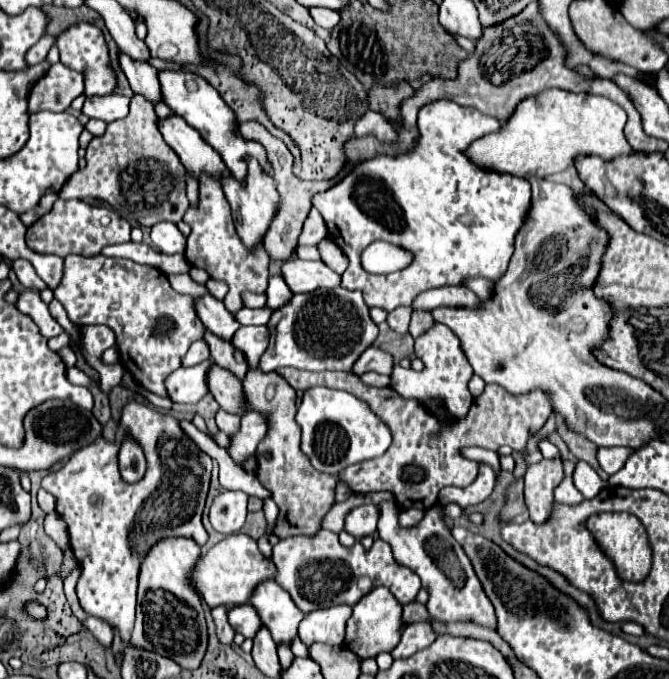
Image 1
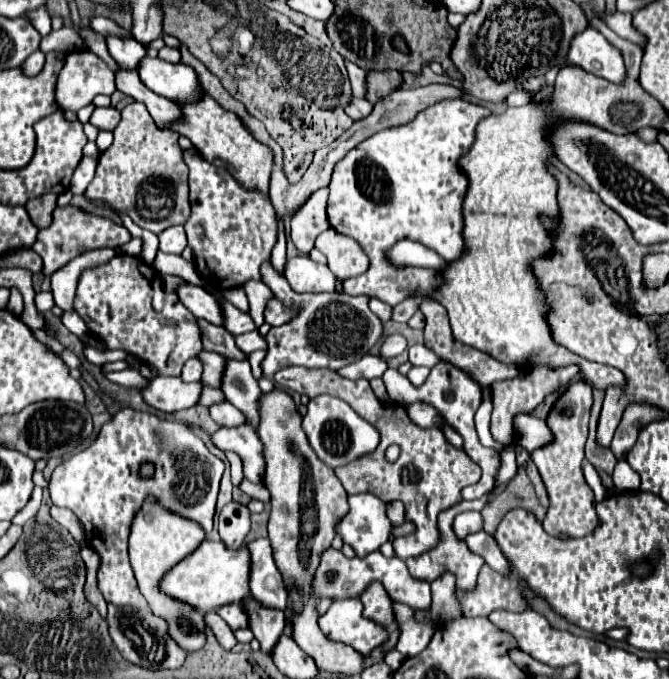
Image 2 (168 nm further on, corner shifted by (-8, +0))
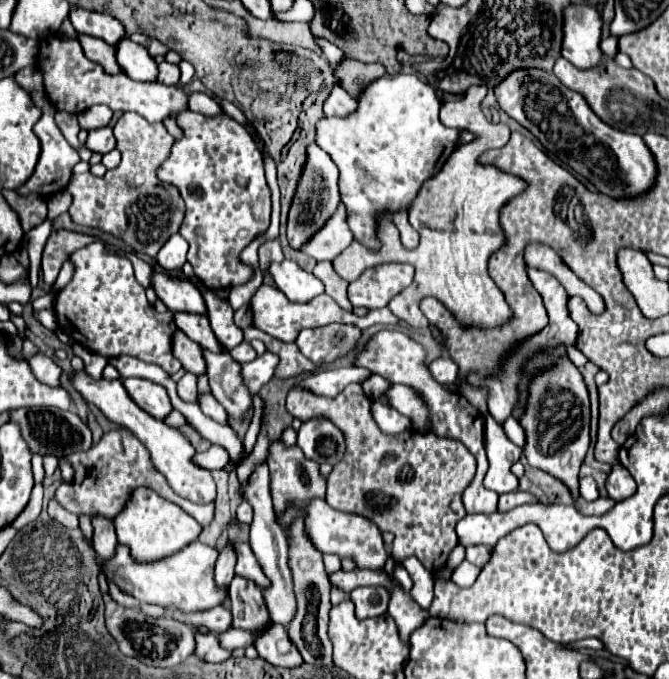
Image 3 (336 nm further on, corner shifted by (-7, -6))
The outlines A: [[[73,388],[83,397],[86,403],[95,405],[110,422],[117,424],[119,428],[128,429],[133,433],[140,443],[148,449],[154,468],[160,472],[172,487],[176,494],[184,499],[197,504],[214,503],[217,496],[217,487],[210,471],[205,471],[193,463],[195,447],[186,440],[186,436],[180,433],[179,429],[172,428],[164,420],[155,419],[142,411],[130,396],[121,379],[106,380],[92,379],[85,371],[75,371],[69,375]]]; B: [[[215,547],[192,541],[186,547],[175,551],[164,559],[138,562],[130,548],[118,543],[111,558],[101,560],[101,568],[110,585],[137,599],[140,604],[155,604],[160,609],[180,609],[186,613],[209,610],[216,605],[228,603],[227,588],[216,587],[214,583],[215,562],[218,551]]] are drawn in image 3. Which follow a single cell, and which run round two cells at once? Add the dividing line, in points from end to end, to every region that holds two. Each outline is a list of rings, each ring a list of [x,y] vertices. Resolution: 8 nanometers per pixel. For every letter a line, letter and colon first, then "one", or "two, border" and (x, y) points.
A: one
B: one

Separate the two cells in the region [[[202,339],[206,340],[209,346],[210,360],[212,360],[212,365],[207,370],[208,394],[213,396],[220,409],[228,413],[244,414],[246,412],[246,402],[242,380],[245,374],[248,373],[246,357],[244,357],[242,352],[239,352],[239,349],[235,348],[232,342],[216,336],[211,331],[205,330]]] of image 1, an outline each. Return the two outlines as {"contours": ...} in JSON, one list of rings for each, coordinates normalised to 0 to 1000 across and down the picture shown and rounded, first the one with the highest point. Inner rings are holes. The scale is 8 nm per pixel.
{"contours":[[[[306,486],[302,499],[308,501],[312,510],[314,530],[317,533],[345,546],[357,558],[365,558],[366,551],[371,549],[371,532],[347,504],[338,502],[309,486]]],[[[321,533],[309,545],[309,571],[329,602],[359,611],[368,607],[362,560]]]]}

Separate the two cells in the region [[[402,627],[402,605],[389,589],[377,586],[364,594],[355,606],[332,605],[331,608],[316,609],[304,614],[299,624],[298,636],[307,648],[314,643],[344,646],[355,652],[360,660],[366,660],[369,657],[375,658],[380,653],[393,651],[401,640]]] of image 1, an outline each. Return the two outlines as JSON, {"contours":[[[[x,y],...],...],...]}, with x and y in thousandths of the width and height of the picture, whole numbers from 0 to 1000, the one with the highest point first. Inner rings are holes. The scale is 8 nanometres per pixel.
{"contours":[[[[564,863],[526,892],[526,906],[517,922],[514,953],[531,960],[538,972],[564,968],[568,962],[584,960],[599,943],[601,891],[592,885],[581,867]]],[[[519,890],[472,897],[454,904],[447,919],[445,937],[459,954],[469,947],[514,951],[517,922],[525,906],[526,892]]]]}

